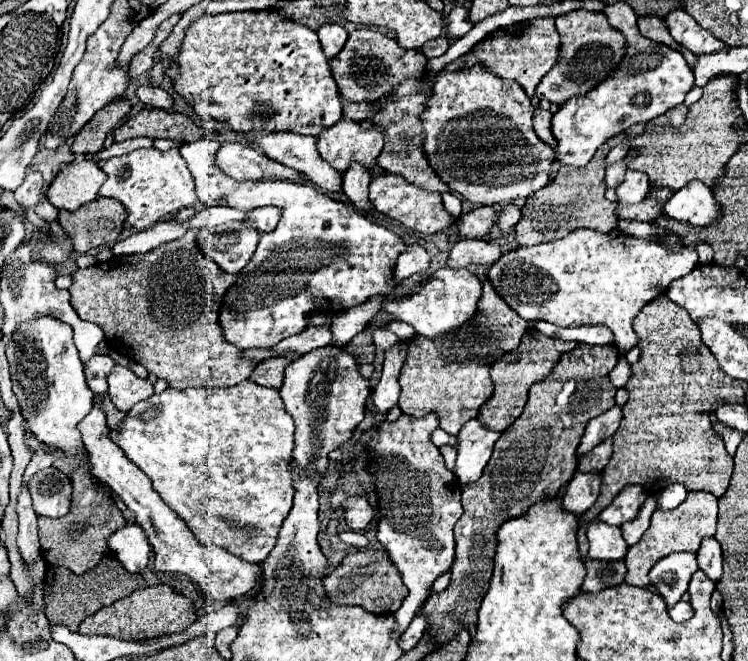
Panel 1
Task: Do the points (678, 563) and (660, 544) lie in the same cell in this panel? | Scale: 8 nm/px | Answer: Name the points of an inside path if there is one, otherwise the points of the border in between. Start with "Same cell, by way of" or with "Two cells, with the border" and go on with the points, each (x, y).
Two cells, with the border (650, 587), (649, 570), (651, 570), (651, 568), (659, 560), (665, 559), (665, 556), (670, 556), (674, 553), (696, 553)

